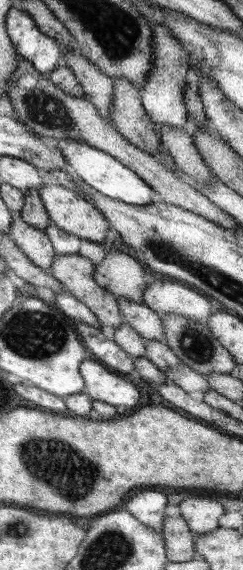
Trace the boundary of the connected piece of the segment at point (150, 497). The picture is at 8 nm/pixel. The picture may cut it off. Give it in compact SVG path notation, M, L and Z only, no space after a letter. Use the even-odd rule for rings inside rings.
M143 491L125 503L125 509L153 531L161 532L166 522L163 509L167 498L159 491Z

